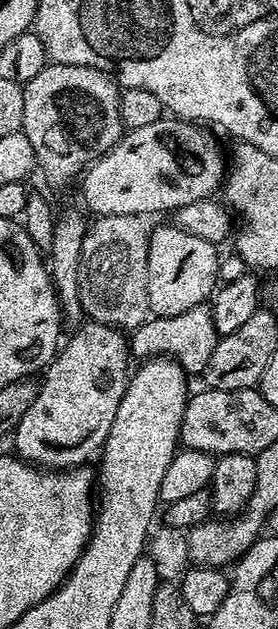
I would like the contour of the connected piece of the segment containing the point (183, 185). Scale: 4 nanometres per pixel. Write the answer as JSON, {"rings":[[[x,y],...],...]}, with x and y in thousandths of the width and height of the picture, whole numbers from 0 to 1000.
{"rings":[[[576,189],[565,196],[532,196],[522,202],[453,207],[442,219],[435,219],[374,250],[353,250],[331,262],[313,264],[306,273],[295,277],[291,289],[299,288],[302,323],[331,332],[331,340],[360,345],[385,345],[399,339],[406,342],[478,342],[493,345],[504,342],[532,342],[529,339],[604,337],[601,340],[612,340],[626,334],[665,329],[669,324],[709,323],[716,318],[755,315],[763,310],[773,310],[773,307],[784,308],[809,288],[809,269],[802,275],[802,237],[773,226],[773,218],[755,208],[763,210],[755,203],[734,202],[727,197],[640,189]]]}

